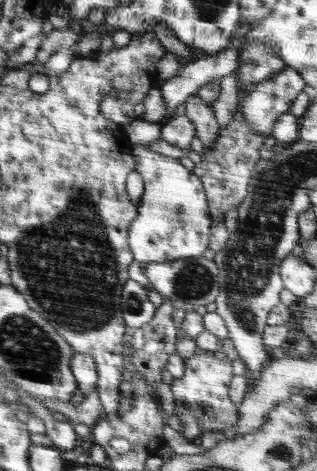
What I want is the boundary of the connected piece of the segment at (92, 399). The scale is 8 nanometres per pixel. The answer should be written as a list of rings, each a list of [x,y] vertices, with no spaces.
[[[94,389],[85,394],[82,402],[77,406],[70,402],[60,402],[59,400],[52,400],[52,398],[36,398],[42,406],[51,412],[61,412],[68,418],[68,420],[88,426],[95,425],[104,416],[103,406],[98,397],[98,389]]]

